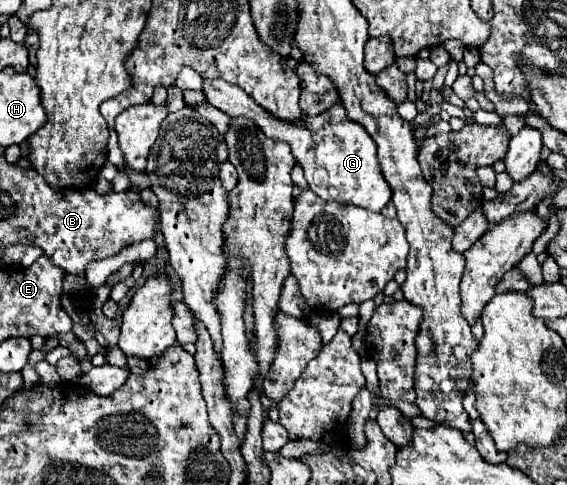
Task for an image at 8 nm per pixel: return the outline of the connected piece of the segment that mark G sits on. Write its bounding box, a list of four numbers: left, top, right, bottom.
[204,79,392,213]

